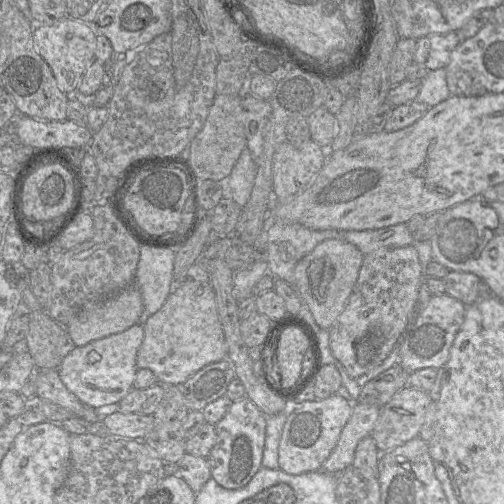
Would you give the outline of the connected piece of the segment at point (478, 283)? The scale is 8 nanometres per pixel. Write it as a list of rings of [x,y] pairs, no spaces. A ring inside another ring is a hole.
[[[450,271],[443,279],[446,294],[460,300],[465,306],[470,306],[491,294],[487,284],[470,272]]]

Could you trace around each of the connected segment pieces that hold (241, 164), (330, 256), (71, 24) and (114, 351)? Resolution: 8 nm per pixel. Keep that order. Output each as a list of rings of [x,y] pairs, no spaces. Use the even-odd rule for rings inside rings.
[[[244,148],[230,175],[227,185],[231,190],[231,198],[243,208],[249,200],[256,176],[256,162],[249,149]]]
[[[328,239],[316,245],[298,261],[294,269],[296,293],[308,305],[316,324],[329,330],[344,310],[347,300],[357,281],[364,254],[353,244]]]
[[[62,19],[53,25],[35,26],[33,42],[36,52],[50,67],[59,89],[65,94],[74,93],[85,71],[95,59],[97,34],[83,21]]]
[[[136,324],[125,331],[73,348],[57,371],[65,387],[94,409],[119,403],[132,389],[138,371],[136,357],[144,339],[144,328]]]

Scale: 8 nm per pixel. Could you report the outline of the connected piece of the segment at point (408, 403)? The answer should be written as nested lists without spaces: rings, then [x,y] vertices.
[[[406,385],[381,407],[372,437],[383,451],[418,437],[431,398],[427,392]]]

